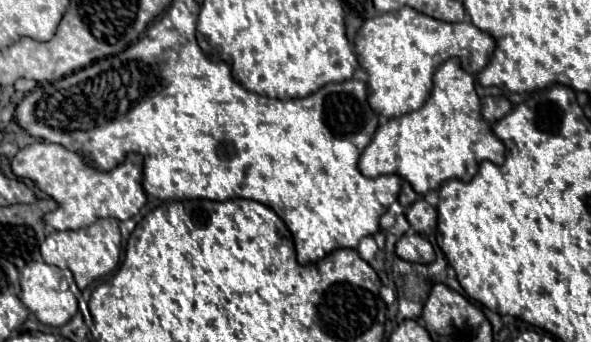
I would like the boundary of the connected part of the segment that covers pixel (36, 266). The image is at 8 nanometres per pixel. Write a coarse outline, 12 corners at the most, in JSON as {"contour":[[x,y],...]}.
{"contour":[[45,262],[21,270],[21,302],[63,326],[81,297],[73,274]]}

